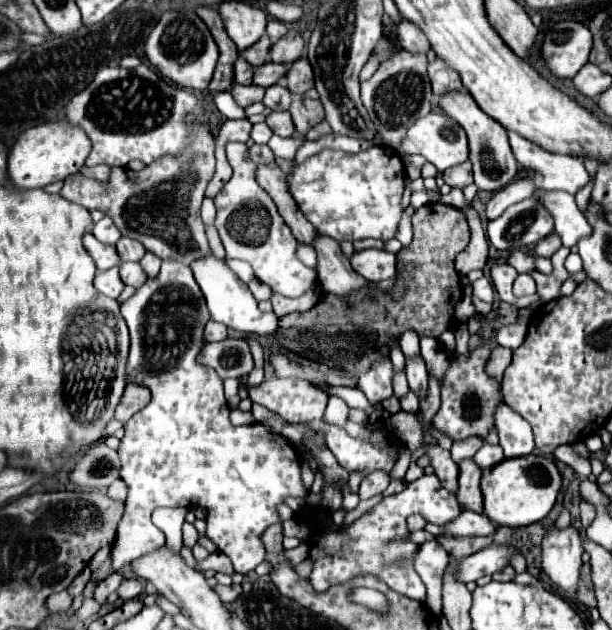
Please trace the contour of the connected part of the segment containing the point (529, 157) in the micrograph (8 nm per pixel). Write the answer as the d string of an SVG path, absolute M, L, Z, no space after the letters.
M507 131L507 135L515 159L525 169L541 175L543 189L563 189L575 195L589 181L589 173L585 171L583 161L569 155L555 155L551 151L545 151L515 131Z

